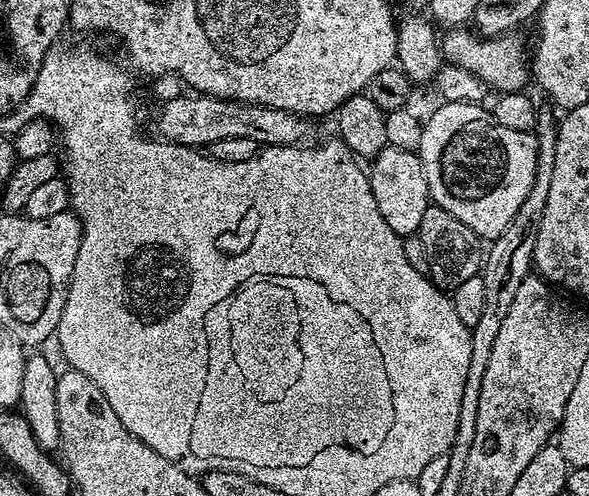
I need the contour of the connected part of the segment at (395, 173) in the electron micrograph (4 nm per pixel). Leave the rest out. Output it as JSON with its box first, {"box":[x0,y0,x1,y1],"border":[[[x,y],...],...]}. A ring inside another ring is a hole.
{"box":[367,146,431,237],"border":[[[387,146],[373,157],[371,167],[367,172],[369,185],[371,194],[375,194],[375,206],[379,206],[379,214],[383,214],[383,222],[387,222],[387,226],[391,226],[391,230],[395,230],[399,237],[416,234],[423,213],[431,203],[427,174],[423,174],[423,166],[417,153]]]}

